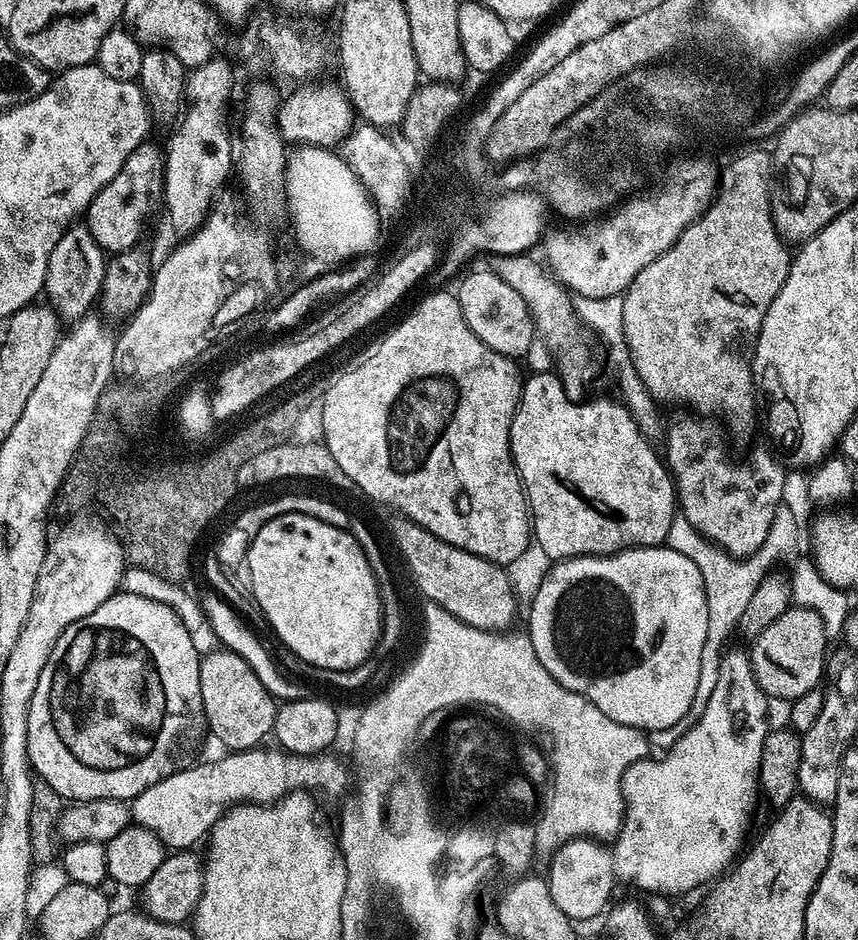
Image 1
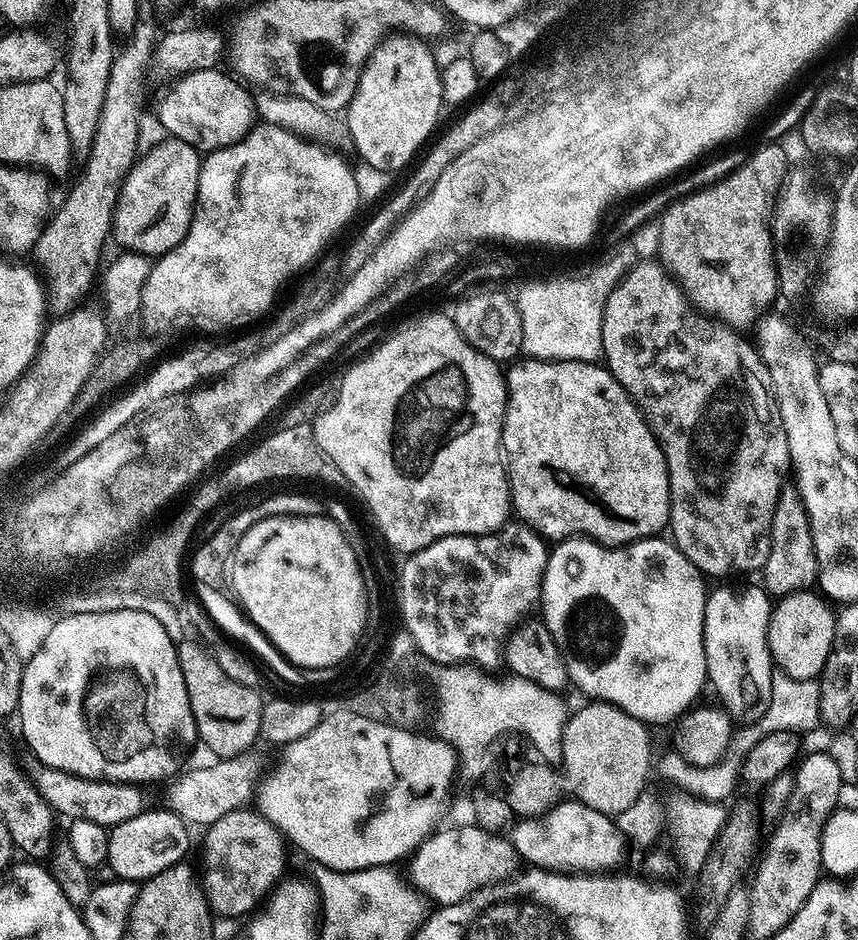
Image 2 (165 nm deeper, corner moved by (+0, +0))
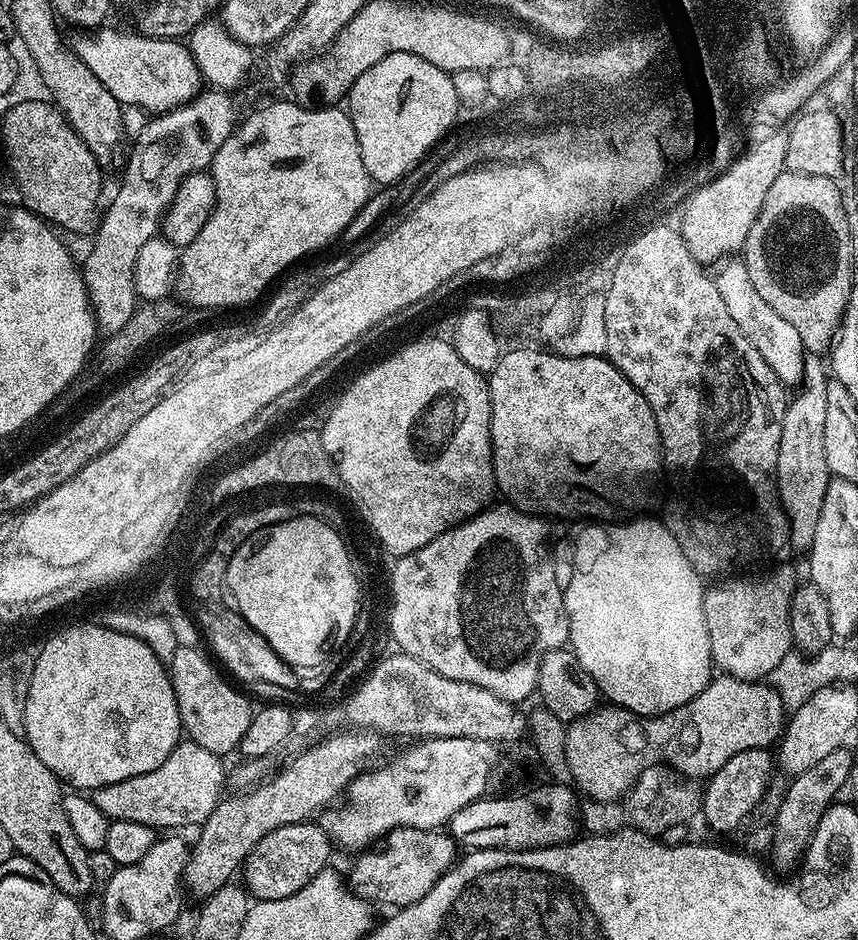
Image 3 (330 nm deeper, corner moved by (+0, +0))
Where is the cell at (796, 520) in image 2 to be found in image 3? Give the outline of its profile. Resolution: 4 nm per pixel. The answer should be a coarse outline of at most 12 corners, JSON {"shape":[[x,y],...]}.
{"shape":[[823,355],[787,401],[776,488],[791,547],[811,549],[826,462]]}

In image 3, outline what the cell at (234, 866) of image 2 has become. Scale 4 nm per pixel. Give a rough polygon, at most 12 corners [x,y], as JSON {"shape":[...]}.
{"shape":[[319,823],[270,830],[244,859],[256,900],[290,898],[334,845]]}

